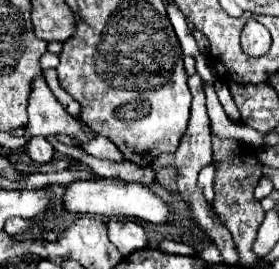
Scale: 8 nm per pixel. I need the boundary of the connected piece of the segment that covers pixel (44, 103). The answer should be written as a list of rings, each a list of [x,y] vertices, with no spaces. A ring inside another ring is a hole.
[[[37,78],[33,82],[33,92],[29,96],[29,124],[27,124],[27,136],[71,136],[81,146],[87,146],[91,140],[91,134],[85,130],[85,126],[73,118],[53,96],[49,86],[43,78]]]

